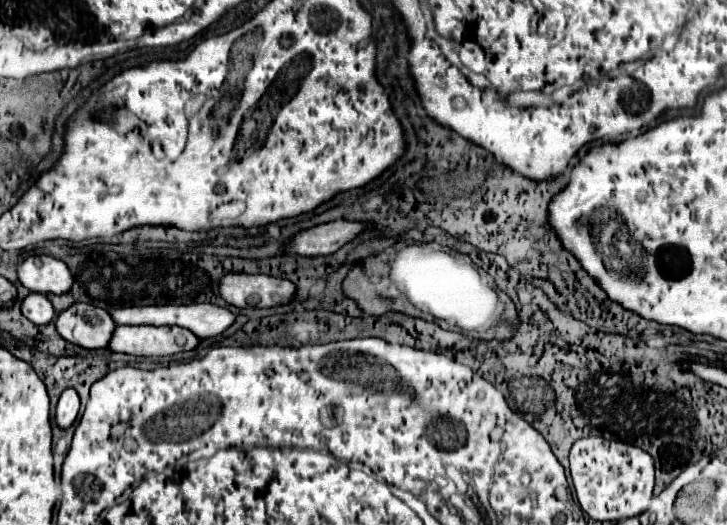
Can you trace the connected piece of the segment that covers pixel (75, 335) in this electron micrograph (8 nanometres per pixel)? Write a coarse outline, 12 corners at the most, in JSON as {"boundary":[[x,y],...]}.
{"boundary":[[78,302],[58,314],[64,340],[108,348],[116,322],[104,308]]}

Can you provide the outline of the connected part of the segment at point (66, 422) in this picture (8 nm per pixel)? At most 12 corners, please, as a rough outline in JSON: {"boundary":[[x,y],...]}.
{"boundary":[[64,390],[56,406],[56,424],[62,430],[76,420],[80,398]]}

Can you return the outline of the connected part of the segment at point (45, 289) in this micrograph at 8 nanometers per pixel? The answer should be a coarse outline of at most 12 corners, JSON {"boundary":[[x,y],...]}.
{"boundary":[[28,256],[18,278],[40,294],[66,294],[70,268],[52,256]]}

